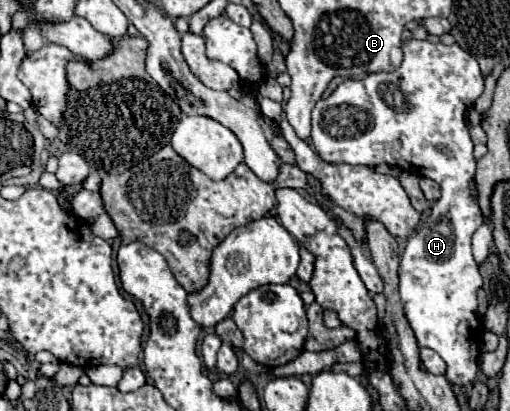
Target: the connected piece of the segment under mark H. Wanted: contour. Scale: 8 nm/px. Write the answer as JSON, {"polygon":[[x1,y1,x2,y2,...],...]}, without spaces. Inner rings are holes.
{"polygon":[[410,38,402,42,404,60,392,72,374,72,362,80,344,80,330,98,320,100,312,110,312,144,322,160,330,164,376,166,390,164,416,176,426,176,440,186,440,200,434,202,426,226,420,226,408,238,399,266,399,296,404,314,412,326,416,340,424,348,432,348,446,362,446,378,452,384,466,386,476,380,480,354,480,320,476,316,476,292,482,288,480,270,472,258,472,234,484,224,480,206,472,196,470,184,476,172,474,142,466,122,466,110,484,90,484,76,478,62,458,44,442,44]]}

